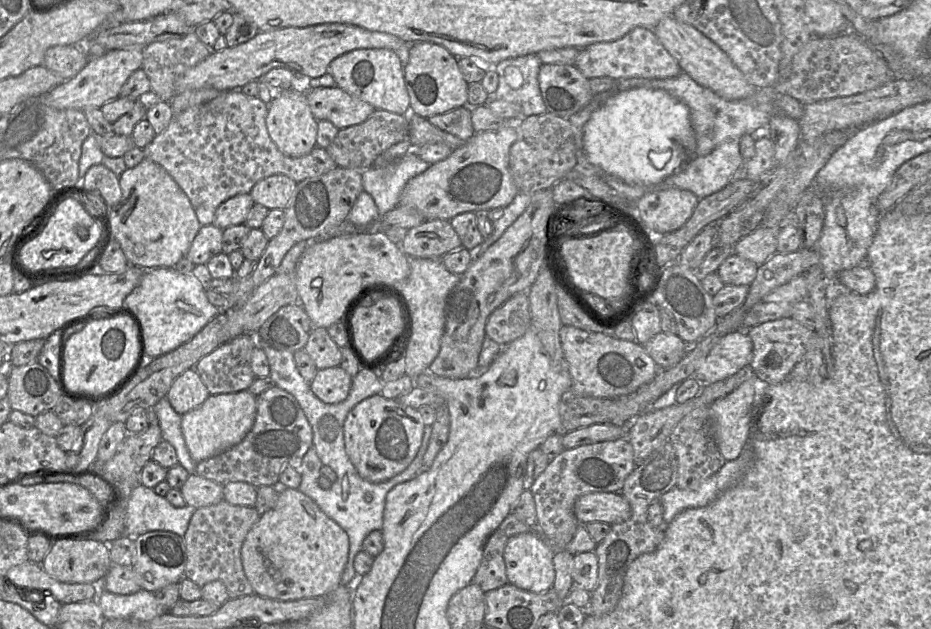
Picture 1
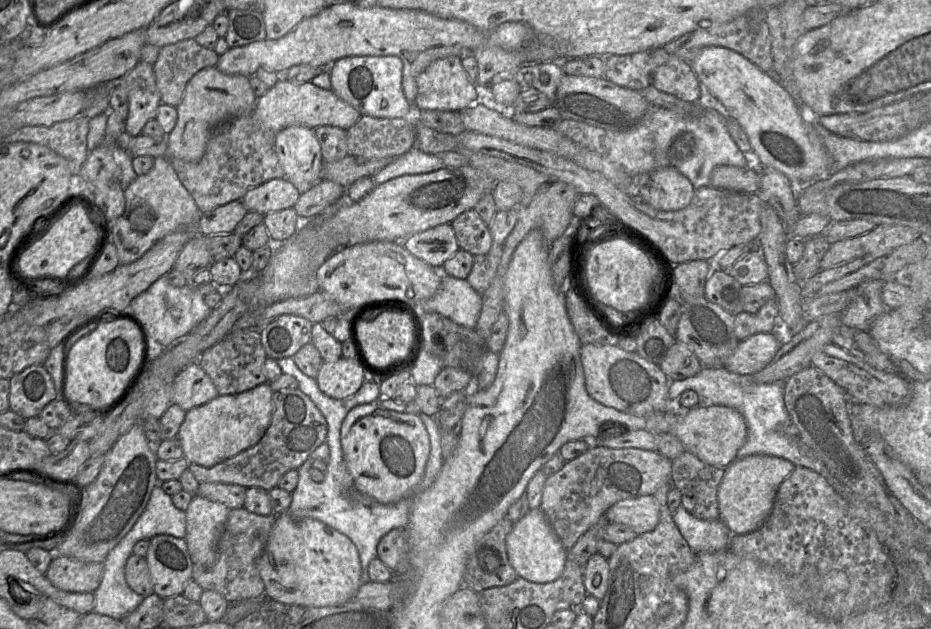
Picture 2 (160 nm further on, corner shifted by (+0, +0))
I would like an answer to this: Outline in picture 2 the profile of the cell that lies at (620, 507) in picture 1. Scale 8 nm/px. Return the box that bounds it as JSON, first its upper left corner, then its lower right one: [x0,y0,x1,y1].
[604,495,660,535]

